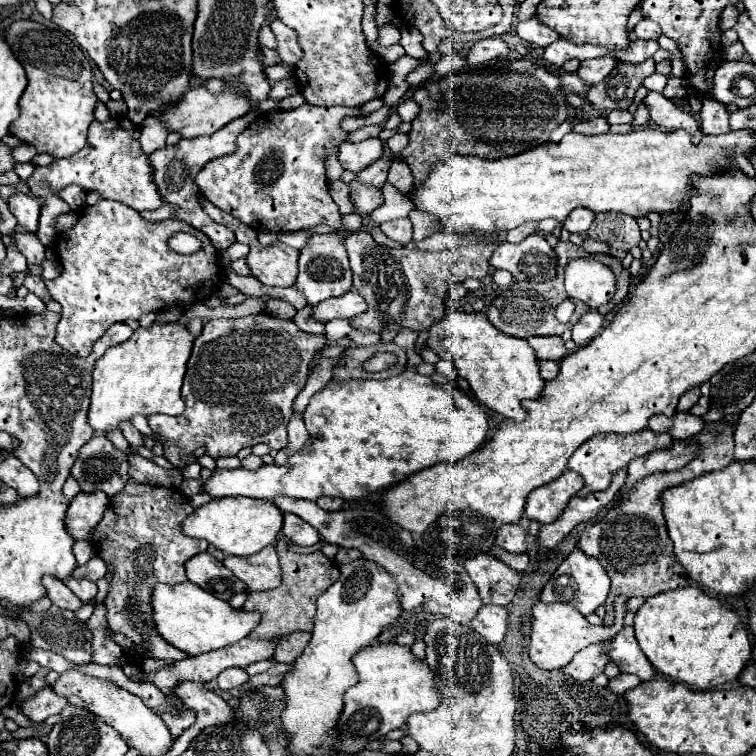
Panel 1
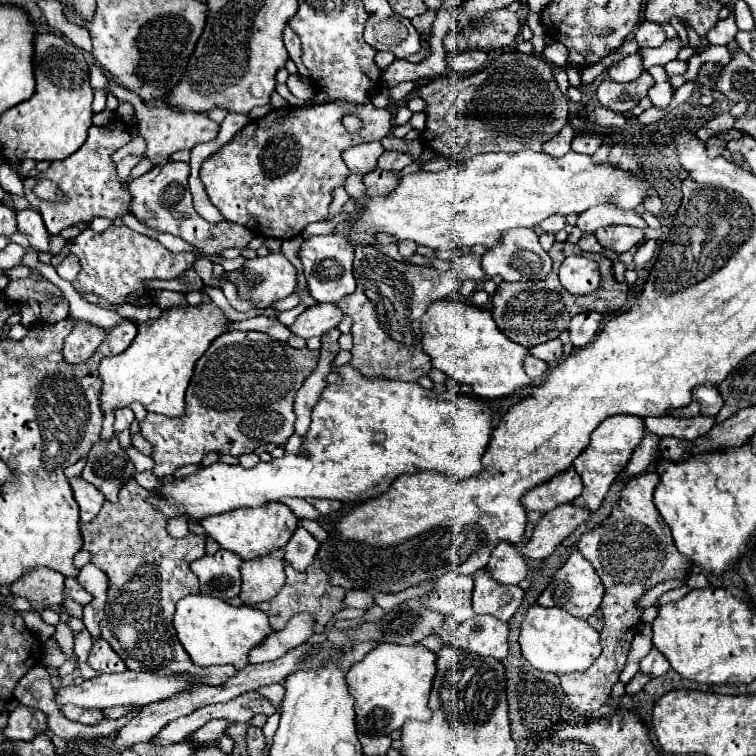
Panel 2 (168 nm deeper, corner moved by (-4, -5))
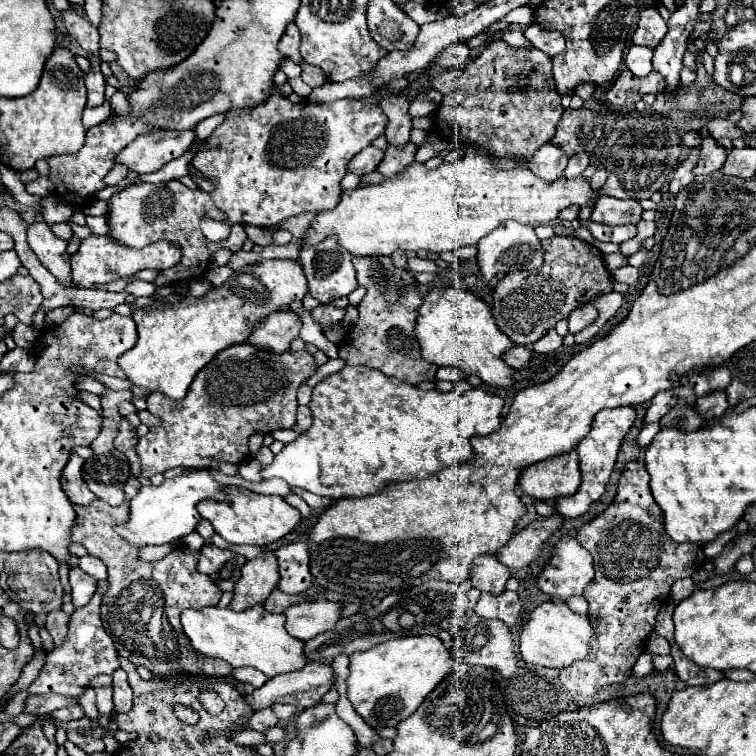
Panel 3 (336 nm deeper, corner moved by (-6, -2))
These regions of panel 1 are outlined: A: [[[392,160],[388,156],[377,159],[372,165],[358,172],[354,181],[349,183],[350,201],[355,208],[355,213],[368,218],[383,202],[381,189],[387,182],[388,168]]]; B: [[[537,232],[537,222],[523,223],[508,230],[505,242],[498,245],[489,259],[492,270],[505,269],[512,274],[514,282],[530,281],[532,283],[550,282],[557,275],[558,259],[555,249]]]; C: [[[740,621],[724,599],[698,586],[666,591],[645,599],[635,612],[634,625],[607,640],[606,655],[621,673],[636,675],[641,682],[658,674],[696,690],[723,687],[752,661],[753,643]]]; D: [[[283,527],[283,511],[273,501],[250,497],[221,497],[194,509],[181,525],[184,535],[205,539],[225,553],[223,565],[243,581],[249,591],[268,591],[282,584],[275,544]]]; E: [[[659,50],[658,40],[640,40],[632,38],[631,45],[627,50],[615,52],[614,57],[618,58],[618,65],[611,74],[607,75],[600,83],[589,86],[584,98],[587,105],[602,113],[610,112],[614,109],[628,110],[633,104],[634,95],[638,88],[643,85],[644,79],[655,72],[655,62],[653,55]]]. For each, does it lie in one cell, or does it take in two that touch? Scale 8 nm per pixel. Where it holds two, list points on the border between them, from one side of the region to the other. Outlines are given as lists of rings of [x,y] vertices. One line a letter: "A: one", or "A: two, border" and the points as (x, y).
A: two, border (355, 180), (369, 186), (375, 186), (380, 190)
B: two, border (536, 232), (534, 231), (519, 241), (505, 242)
C: two, border (633, 626), (635, 641), (656, 674)
D: two, border (274, 546), (272, 544), (264, 546), (258, 552), (247, 556), (225, 556)
E: two, border (651, 58), (646, 58), (641, 62), (618, 60)

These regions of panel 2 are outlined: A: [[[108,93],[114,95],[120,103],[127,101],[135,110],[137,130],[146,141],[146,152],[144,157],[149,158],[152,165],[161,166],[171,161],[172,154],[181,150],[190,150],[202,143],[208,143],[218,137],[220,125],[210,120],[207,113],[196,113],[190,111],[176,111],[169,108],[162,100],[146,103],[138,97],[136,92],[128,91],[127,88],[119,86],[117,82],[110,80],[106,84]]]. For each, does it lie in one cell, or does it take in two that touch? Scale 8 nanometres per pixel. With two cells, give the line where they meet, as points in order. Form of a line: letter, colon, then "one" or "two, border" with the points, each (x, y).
A: one

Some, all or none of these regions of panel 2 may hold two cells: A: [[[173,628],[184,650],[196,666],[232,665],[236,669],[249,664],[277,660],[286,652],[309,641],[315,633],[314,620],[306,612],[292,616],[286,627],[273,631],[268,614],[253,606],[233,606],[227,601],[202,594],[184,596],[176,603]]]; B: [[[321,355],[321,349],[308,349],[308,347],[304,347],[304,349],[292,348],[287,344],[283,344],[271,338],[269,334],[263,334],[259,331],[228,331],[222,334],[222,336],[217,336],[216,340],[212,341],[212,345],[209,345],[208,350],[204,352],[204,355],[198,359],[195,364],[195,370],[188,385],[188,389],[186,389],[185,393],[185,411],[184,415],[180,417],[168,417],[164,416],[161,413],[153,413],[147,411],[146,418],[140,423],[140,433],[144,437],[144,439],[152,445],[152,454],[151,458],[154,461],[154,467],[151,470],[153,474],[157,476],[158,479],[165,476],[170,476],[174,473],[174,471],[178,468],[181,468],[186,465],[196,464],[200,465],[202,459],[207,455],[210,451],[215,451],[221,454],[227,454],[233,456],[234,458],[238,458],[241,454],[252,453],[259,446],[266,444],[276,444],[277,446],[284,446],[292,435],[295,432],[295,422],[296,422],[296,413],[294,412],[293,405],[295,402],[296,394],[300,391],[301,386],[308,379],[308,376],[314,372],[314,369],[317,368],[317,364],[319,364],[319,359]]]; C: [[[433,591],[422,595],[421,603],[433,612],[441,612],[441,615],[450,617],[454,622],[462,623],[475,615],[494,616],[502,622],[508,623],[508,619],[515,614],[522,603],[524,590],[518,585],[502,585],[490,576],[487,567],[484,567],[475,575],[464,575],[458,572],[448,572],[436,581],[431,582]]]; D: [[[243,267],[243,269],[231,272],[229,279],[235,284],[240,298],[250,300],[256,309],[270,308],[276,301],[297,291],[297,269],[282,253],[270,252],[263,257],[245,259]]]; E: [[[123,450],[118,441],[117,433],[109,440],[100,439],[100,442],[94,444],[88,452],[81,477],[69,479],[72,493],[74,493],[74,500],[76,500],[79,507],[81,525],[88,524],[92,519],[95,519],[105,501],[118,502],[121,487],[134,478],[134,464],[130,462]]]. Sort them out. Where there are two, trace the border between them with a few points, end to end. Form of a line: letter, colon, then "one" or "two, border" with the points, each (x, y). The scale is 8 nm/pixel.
A: two, border (273, 633), (248, 653), (249, 662)
B: one
C: two, border (474, 576), (471, 609), (475, 614)
D: one
E: two, border (80, 477), (91, 483), (106, 500)

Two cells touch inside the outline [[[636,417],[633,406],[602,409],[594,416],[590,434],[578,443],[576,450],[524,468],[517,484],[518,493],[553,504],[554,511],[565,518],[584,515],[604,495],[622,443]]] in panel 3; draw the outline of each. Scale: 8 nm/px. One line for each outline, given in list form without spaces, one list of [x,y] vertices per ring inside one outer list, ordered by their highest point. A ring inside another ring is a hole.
[[[633,406],[607,408],[596,413],[590,434],[586,435],[576,446],[581,471],[581,485],[574,496],[561,498],[553,503],[555,512],[560,513],[565,518],[580,517],[589,511],[593,503],[604,495],[615,463],[617,463],[622,443],[634,426],[636,417],[637,414]]]
[[[576,450],[524,468],[517,484],[518,493],[550,504],[574,496],[580,485],[581,471]]]

